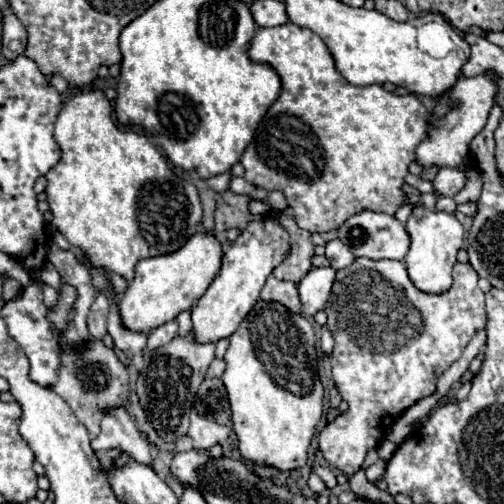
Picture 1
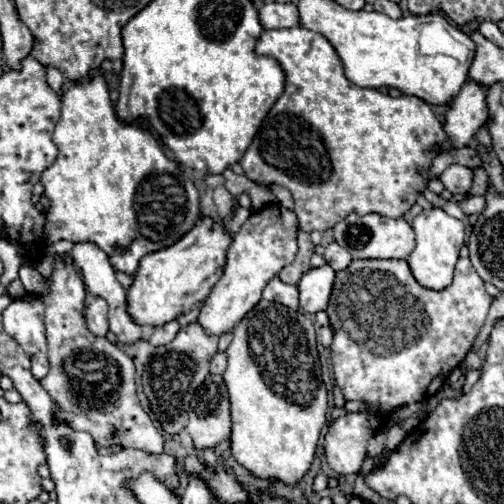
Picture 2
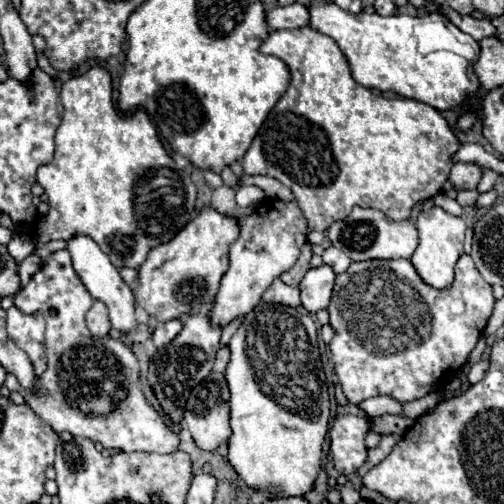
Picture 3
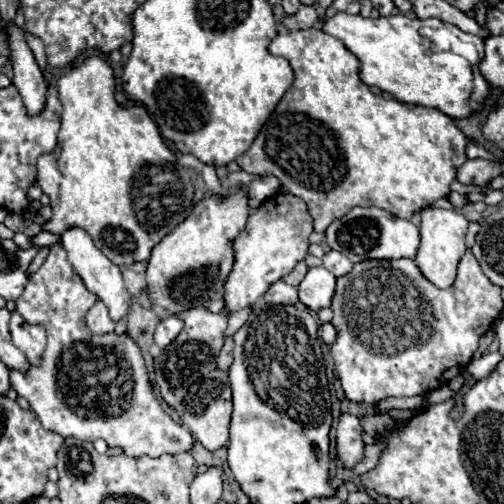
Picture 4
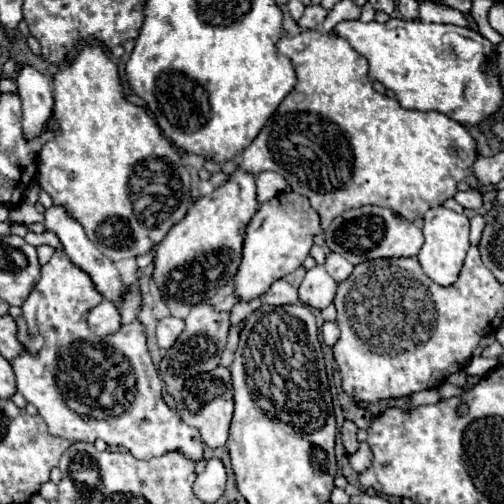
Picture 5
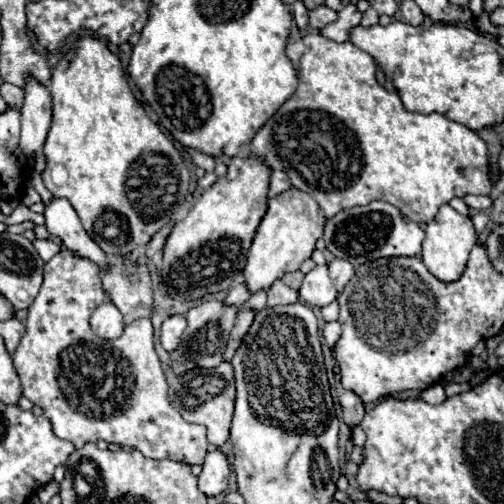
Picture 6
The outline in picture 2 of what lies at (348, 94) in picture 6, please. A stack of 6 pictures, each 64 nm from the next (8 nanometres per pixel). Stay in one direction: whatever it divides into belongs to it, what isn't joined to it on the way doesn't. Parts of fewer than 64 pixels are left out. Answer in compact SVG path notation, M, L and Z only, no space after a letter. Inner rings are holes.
M302 26L264 30L256 40L254 52L258 56L274 58L280 64L286 82L284 94L270 108L258 134L240 160L246 178L262 186L278 184L288 188L294 198L298 226L304 232L324 232L334 228L350 212L360 216L376 212L388 218L400 218L416 202L416 194L424 190L426 180L418 170L430 166L436 158L434 152L428 152L430 146L446 140L442 124L428 104L416 96L404 94L392 98L380 90L352 84L346 80L332 44L318 32Z

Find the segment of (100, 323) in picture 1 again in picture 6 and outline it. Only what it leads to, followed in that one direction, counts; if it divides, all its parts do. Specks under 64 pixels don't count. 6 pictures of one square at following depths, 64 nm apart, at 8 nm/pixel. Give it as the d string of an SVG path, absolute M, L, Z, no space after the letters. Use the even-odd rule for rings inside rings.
M104 300L90 316L90 328L96 336L104 338L104 340L112 340L116 336L120 336L120 332L124 330L124 320L120 310L112 304L112 300Z

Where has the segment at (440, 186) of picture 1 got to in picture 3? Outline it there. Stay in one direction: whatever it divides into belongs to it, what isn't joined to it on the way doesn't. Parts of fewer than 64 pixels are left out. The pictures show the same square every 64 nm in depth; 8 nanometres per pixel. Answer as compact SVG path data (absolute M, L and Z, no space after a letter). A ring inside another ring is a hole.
M452 164L448 180L454 190L474 190L482 176L482 168L476 164Z

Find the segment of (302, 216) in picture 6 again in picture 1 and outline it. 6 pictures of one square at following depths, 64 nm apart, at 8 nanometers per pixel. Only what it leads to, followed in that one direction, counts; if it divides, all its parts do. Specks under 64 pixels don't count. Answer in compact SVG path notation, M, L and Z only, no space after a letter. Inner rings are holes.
M260 220L248 224L238 240L224 252L218 276L190 310L192 332L200 344L218 342L220 338L228 338L232 336L232 332L236 332L244 316L252 310L252 304L256 304L266 278L288 254L288 248L288 232L276 222Z

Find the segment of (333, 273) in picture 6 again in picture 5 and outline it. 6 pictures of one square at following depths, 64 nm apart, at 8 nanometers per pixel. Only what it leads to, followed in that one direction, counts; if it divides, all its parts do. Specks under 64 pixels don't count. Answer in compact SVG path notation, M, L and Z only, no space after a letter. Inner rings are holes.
M328 254L326 256L326 262L324 262L324 268L328 270L328 274L336 280L336 282L340 282L340 280L346 280L350 274L352 274L352 264L348 262L348 260L344 260L340 254Z

